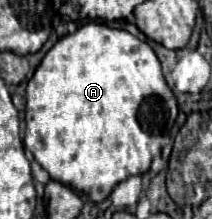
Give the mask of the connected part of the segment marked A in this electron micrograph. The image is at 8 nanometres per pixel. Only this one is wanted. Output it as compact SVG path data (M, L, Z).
M90 21L82 28L78 28L74 34L68 34L64 38L60 38L50 50L48 54L44 56L44 60L40 62L40 66L36 68L34 76L30 78L30 82L27 82L26 88L26 106L25 106L25 122L23 132L23 143L26 150L32 152L34 160L50 174L52 180L58 180L62 182L64 186L68 186L70 190L74 192L80 192L84 196L88 196L92 202L102 202L106 198L106 194L112 192L112 188L116 184L120 184L122 180L130 178L130 176L142 176L146 174L151 168L152 161L156 156L162 156L162 150L165 147L165 137L158 134L164 134L168 132L172 126L174 126L174 120L178 116L178 106L176 106L176 96L172 94L172 90L168 88L164 76L162 76L162 70L160 70L160 62L154 54L154 50L146 44L146 42L140 42L136 36L132 36L130 32L126 30L114 30L106 26L104 23Z

